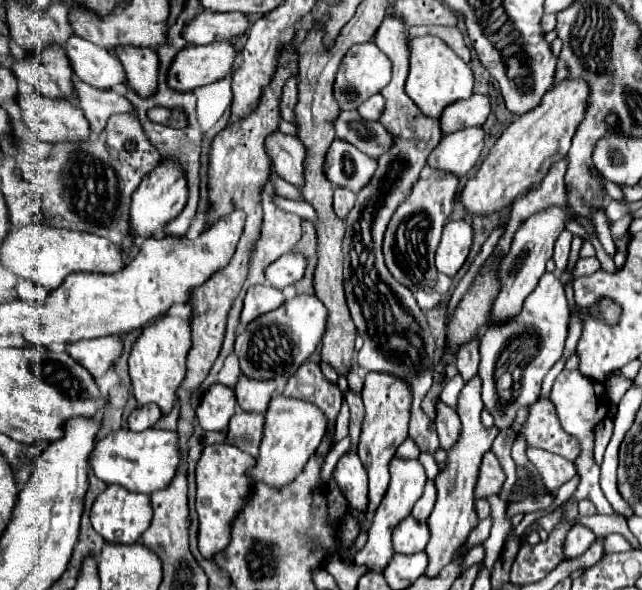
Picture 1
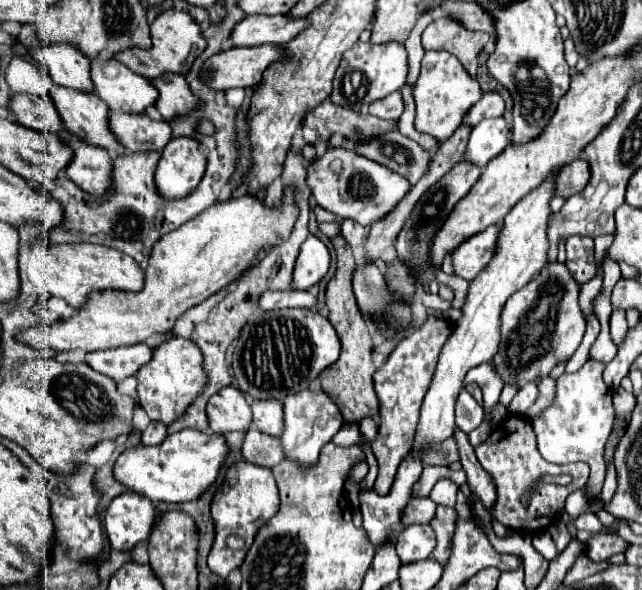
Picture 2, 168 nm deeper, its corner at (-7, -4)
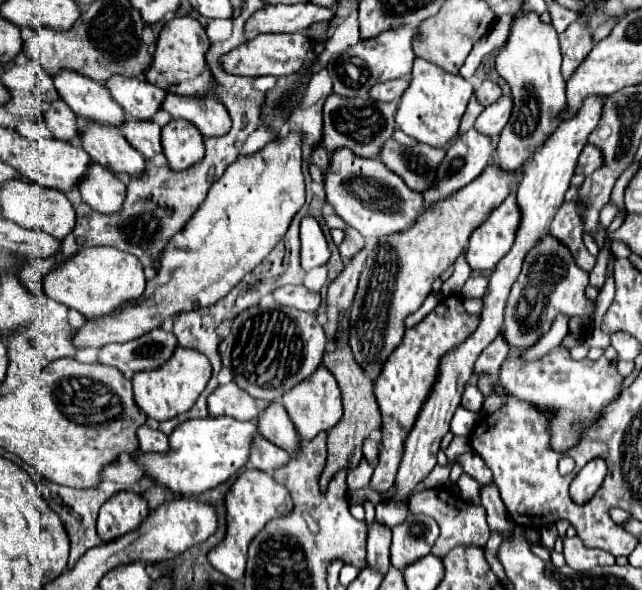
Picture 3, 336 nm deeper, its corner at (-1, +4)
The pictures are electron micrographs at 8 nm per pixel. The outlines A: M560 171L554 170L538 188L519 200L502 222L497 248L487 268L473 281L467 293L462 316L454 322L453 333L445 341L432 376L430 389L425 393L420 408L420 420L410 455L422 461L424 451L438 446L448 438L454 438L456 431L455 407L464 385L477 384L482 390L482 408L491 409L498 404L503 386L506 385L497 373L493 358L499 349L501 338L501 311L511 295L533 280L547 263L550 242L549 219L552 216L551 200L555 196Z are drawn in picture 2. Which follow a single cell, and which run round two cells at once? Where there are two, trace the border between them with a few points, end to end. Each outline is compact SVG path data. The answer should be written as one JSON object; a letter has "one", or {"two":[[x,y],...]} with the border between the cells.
{"A":{"two":[[491,363],[483,362],[473,367],[464,376],[464,384]]}}

